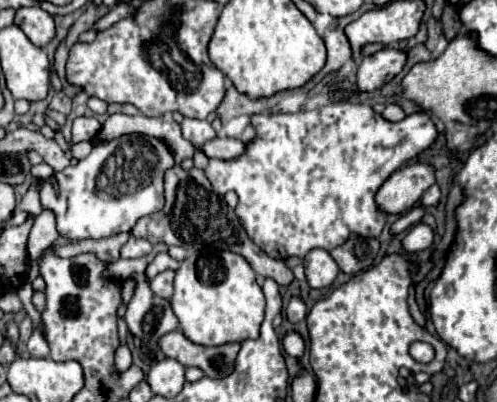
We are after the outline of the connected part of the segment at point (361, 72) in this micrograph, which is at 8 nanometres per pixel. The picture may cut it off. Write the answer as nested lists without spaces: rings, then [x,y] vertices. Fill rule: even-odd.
[[[383,48],[383,52],[363,58],[357,70],[357,90],[373,92],[385,86],[403,70],[405,60],[407,60],[405,52],[393,48]]]

